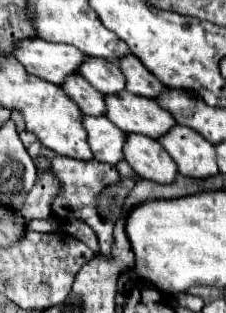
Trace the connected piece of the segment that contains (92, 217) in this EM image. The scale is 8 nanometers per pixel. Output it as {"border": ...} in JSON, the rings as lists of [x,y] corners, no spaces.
{"border":[[[22,131],[20,133],[20,141],[24,143],[26,151],[30,153],[32,159],[38,159],[38,157],[46,157],[50,161],[50,171],[54,173],[54,177],[60,181],[60,193],[54,197],[52,201],[52,211],[58,219],[62,221],[72,221],[72,219],[82,219],[86,221],[98,235],[98,241],[100,241],[100,253],[110,257],[112,255],[112,245],[114,245],[114,237],[112,237],[112,223],[110,221],[102,221],[96,213],[96,201],[94,197],[110,183],[116,183],[120,179],[120,173],[116,171],[116,167],[112,165],[106,165],[106,163],[98,163],[96,159],[92,161],[74,161],[70,157],[62,157],[58,153],[52,153],[50,149],[42,147],[42,143],[32,135],[32,133],[26,133]]]}

